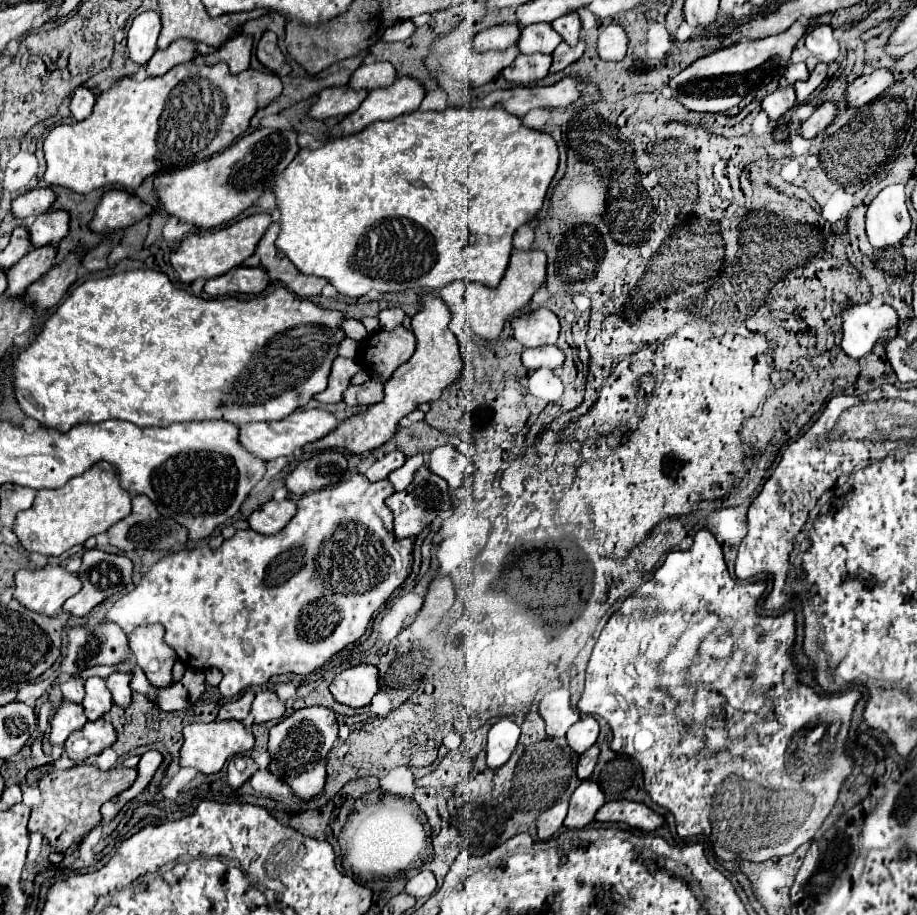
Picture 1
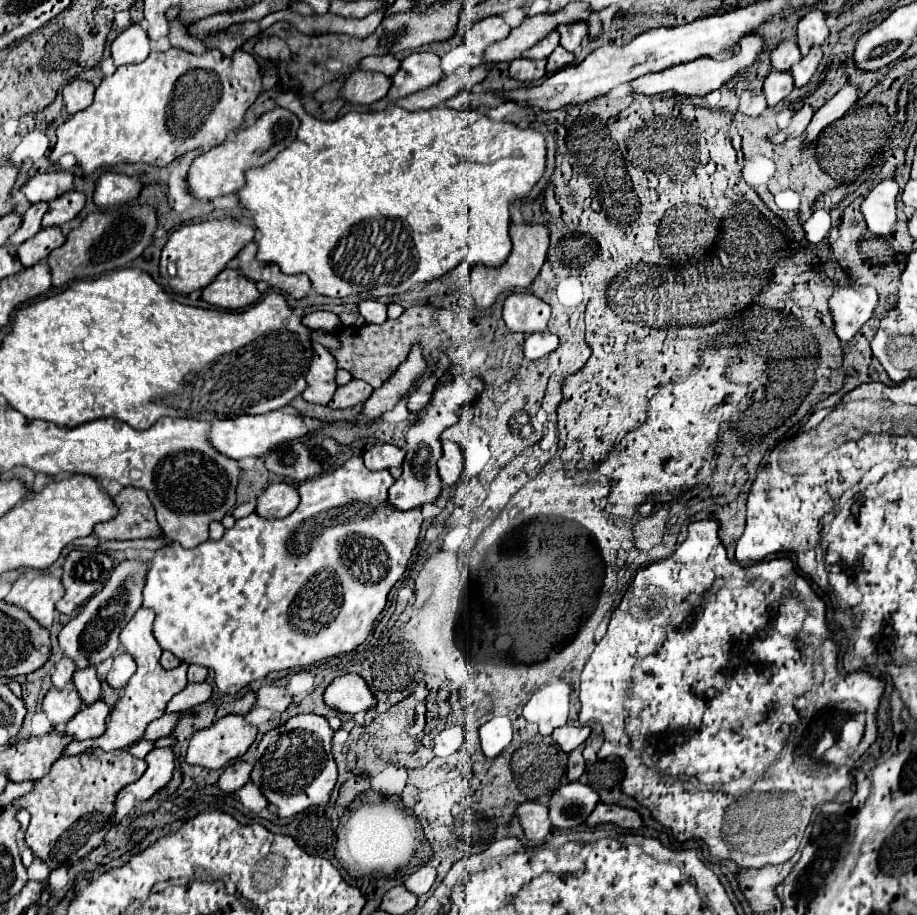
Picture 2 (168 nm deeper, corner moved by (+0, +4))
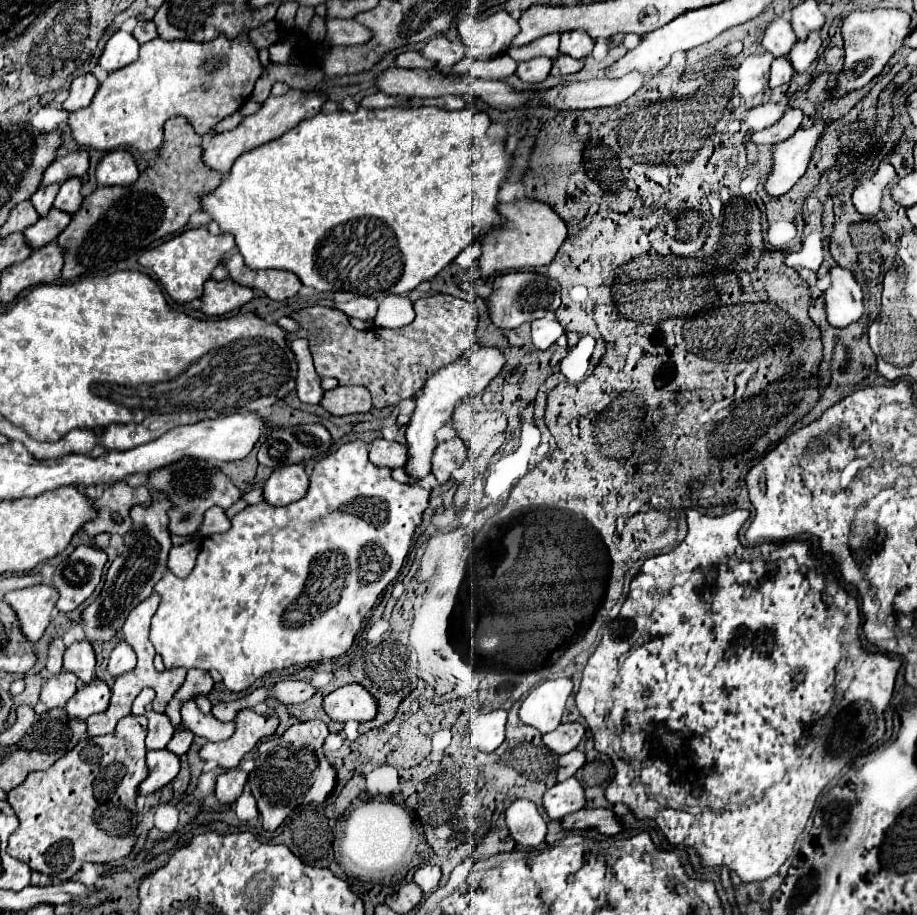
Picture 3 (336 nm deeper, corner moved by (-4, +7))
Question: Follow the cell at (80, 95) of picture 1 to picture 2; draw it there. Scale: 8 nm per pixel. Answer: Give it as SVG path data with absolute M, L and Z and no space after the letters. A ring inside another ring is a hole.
M75 79L75 81L67 83L63 89L67 113L75 115L77 111L87 109L93 103L93 93L95 93L95 85L85 79Z

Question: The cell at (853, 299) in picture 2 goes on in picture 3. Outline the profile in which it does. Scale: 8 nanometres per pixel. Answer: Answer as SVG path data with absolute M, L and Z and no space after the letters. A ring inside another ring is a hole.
M833 266L829 276L831 288L823 292L827 320L837 328L845 328L857 322L863 314L863 290L853 274L841 266Z

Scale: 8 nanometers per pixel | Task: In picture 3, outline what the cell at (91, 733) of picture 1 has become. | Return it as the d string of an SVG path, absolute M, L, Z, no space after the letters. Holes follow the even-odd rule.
M95 678L73 694L73 698L65 704L65 710L85 720L91 714L99 714L101 710L105 710L105 706L109 706L109 698L111 698L109 686L103 680Z

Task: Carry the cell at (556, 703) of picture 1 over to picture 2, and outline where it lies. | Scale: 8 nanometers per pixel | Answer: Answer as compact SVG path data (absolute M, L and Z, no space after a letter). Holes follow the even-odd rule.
M555 681L541 687L527 701L523 715L527 721L539 725L541 735L551 735L557 727L567 723L569 685L565 681Z

